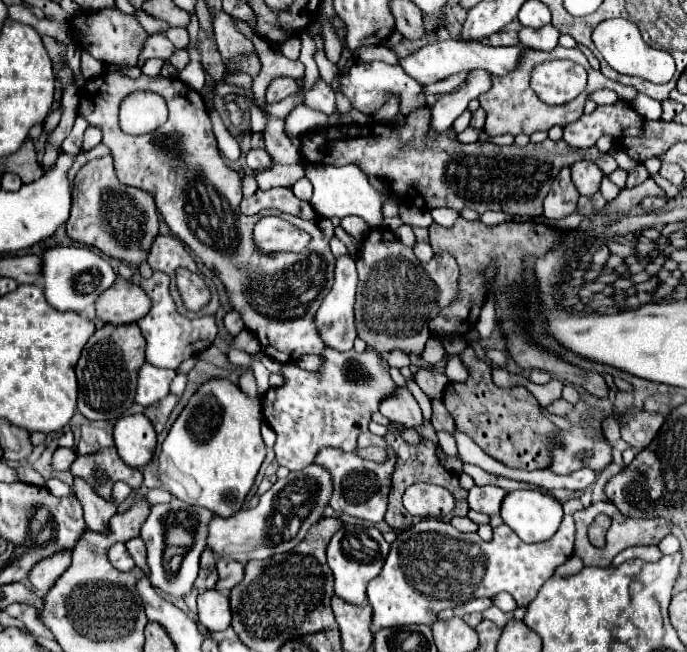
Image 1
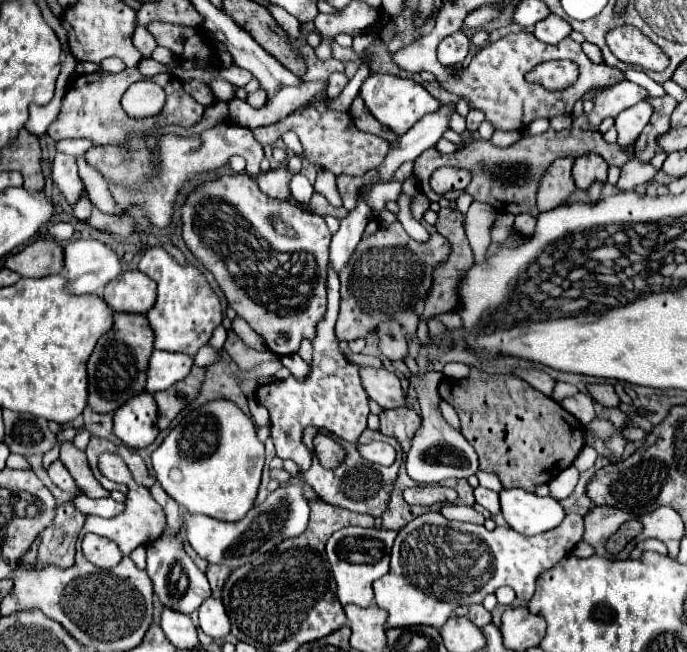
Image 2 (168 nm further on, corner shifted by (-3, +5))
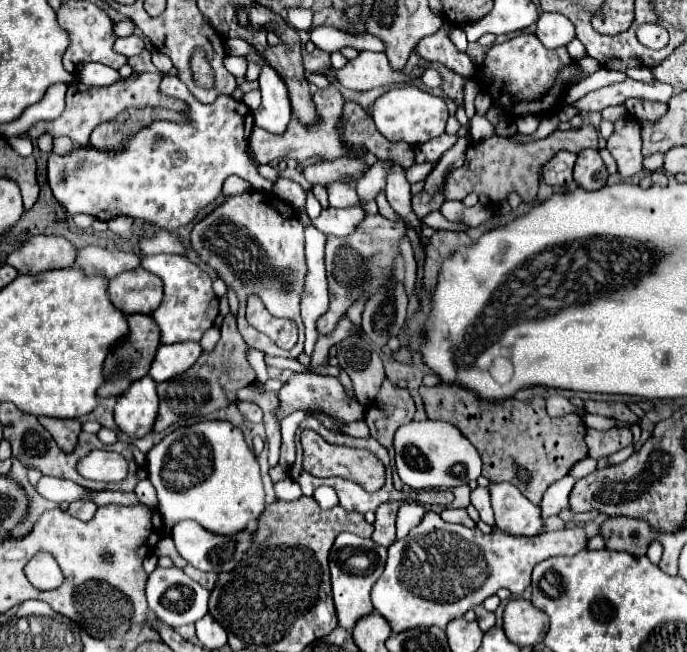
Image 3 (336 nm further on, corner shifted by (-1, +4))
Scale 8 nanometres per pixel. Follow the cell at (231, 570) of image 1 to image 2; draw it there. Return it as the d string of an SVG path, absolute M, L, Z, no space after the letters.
M217 564L207 566L205 576L207 576L207 580L209 580L209 584L211 584L211 590L213 590L215 594L219 594L219 592L221 592L221 588L223 588L223 584L225 584L225 580L227 580L229 572L231 572L231 570L221 568L221 566L217 566Z

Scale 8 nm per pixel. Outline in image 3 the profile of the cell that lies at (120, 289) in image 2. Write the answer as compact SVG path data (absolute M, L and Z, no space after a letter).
M145 269L125 271L109 281L109 299L121 313L151 315L163 299L163 283Z

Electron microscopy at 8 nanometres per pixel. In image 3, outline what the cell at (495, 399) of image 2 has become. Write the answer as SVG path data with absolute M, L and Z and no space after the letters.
M439 383L435 387L421 385L419 393L423 397L429 419L435 419L435 421L439 419L455 425L477 447L483 459L483 477L491 479L493 483L501 483L501 481L513 483L533 505L541 503L545 489L553 481L565 477L577 461L587 457L587 445L583 441L587 427L583 419L575 413L563 415L563 417L549 417L545 411L543 397L531 397L529 401L519 401L515 397L507 397L503 401L483 401L469 389L463 389L461 385L447 385L447 383Z

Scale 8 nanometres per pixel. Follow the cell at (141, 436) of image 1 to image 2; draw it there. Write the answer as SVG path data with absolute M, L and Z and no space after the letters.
M143 390L115 410L115 436L129 448L149 446L157 430L157 402L151 392Z

